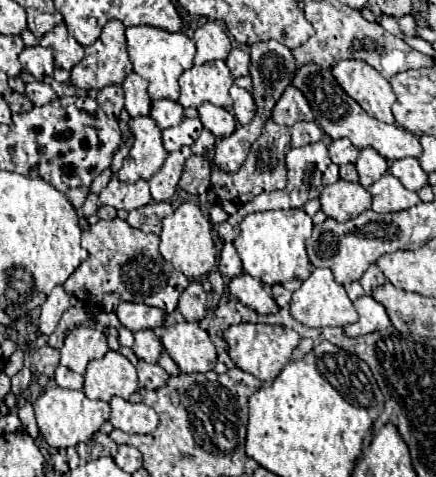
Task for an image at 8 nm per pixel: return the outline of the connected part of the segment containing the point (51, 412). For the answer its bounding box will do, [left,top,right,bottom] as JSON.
[33,387,109,447]

